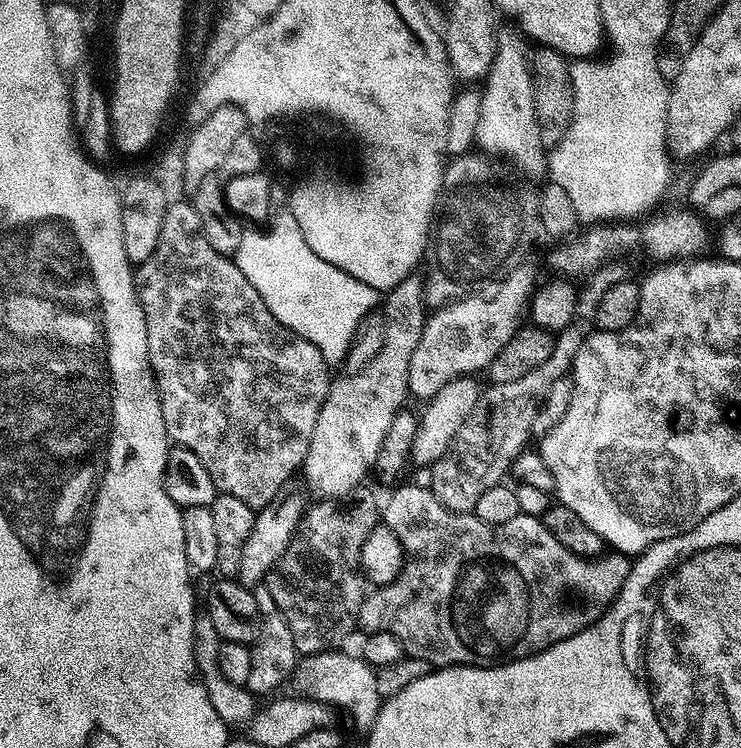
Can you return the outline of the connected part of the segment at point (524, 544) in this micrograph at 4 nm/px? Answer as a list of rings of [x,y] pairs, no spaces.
[[[413,482],[403,484],[401,483],[398,486],[401,486],[401,488],[396,489],[389,496],[388,501],[385,504],[383,501],[382,504],[383,524],[390,526],[390,530],[394,530],[394,534],[398,534],[398,542],[402,542],[402,550],[404,551],[402,574],[398,574],[398,578],[393,584],[381,584],[373,587],[365,595],[360,607],[358,624],[361,629],[364,628],[365,633],[385,632],[386,634],[394,634],[394,638],[398,638],[398,642],[404,647],[405,656],[422,658],[430,666],[436,668],[451,668],[453,666],[492,668],[496,664],[509,664],[511,660],[521,660],[527,656],[538,654],[542,650],[546,650],[550,646],[586,630],[591,624],[597,624],[615,602],[616,595],[622,590],[622,586],[632,569],[632,560],[622,552],[612,550],[607,554],[589,558],[566,550],[566,546],[562,546],[562,542],[558,542],[558,538],[554,538],[554,534],[550,534],[550,530],[546,530],[543,519],[539,516],[521,514],[510,518],[510,522],[502,522],[502,526],[494,526],[482,522],[473,513],[452,512],[446,506],[442,506],[442,502],[438,502],[438,498],[431,488],[423,488]]]

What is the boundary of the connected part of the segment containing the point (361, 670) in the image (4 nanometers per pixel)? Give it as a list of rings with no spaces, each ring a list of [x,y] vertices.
[[[344,650],[299,657],[293,672],[292,687],[295,688],[293,691],[301,697],[321,702],[335,709],[344,709],[364,732],[371,729],[373,722],[376,721],[382,703],[378,686],[375,685],[376,671],[359,655],[353,653],[350,655],[340,651]]]

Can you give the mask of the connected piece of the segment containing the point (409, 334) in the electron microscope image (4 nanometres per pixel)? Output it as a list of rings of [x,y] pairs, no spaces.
[[[413,274],[402,278],[398,286],[388,289],[382,300],[384,308],[384,341],[376,352],[376,357],[361,372],[353,376],[340,376],[331,381],[326,394],[326,402],[322,402],[322,410],[318,412],[318,423],[314,426],[314,434],[310,438],[310,450],[306,450],[302,477],[308,482],[307,487],[317,493],[320,498],[347,498],[361,487],[364,475],[373,471],[378,458],[378,446],[382,446],[382,438],[386,438],[386,430],[390,430],[390,422],[394,422],[396,413],[405,407],[404,398],[409,397],[408,375],[410,374],[410,358],[418,346],[418,338],[422,338],[422,330],[430,312],[424,302],[423,275]]]

